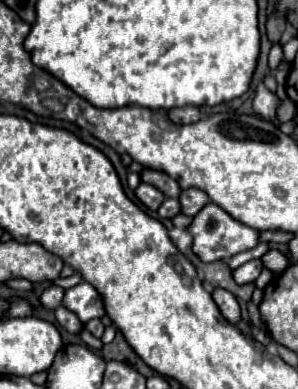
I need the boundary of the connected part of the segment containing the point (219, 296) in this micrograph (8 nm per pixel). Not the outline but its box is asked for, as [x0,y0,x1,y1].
[212,289,242,323]

